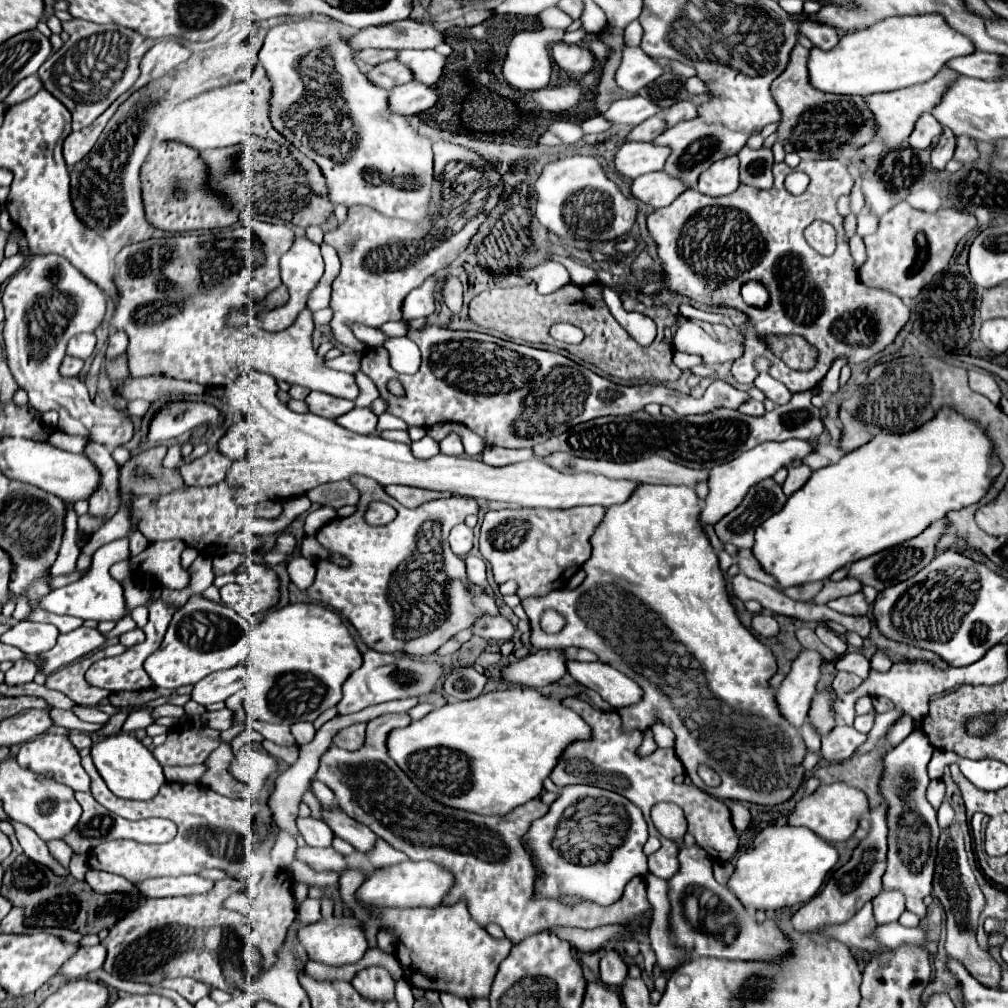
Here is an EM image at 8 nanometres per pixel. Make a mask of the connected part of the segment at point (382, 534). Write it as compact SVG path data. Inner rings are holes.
M354 474L354 478L348 478L348 480L360 490L360 500L356 504L356 512L348 518L334 518L328 524L324 524L316 532L316 540L330 554L344 556L350 562L350 566L342 568L328 560L316 562L316 580L308 590L304 590L304 594L310 598L310 602L326 604L332 610L336 610L340 616L344 616L358 630L362 642L368 644L368 648L372 648L376 652L384 652L384 654L402 652L412 658L432 654L454 634L468 628L480 612L498 614L498 608L488 594L474 596L466 588L468 576L466 576L464 560L458 558L448 546L448 532L456 524L462 524L466 516L478 514L480 506L474 498L450 496L450 498L430 500L418 508L406 508L400 502L396 502L392 496L388 496L384 492L384 488L370 478ZM372 500L388 502L390 506L396 508L398 516L386 526L368 526L364 522L364 512Z

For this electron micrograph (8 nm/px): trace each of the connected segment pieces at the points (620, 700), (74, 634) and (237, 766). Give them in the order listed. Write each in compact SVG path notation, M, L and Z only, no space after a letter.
M568 660L568 672L576 682L596 690L614 710L630 706L642 698L642 688L626 674L610 668L610 664Z
M76 628L72 632L60 634L58 642L52 650L46 650L46 654L38 654L40 658L40 672L44 676L52 674L54 670L94 652L96 648L100 648L102 644L106 644L106 638L96 630L96 628Z
M246 746L238 752L234 752L234 760L228 766L228 772L240 782L244 782L252 788L260 788L260 784L262 782L266 784L268 778L276 772L276 768L278 768L278 764L270 754L266 754L266 752L262 754L262 752L252 750L250 746Z

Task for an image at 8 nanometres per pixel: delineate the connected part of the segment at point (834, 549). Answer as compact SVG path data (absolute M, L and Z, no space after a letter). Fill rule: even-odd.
M942 408L930 422L910 434L880 432L868 444L844 454L836 464L814 470L810 480L788 498L784 508L758 526L752 554L758 558L762 570L776 578L778 590L830 578L832 572L860 558L914 538L950 510L962 510L978 502L1000 468L992 442L984 432L974 422L962 418L962 414Z

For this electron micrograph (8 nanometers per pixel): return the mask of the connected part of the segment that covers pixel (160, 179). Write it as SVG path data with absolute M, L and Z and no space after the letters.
M164 142L156 144L150 154L146 156L146 162L140 170L140 190L142 190L142 204L146 208L146 220L162 230L162 206L168 204L168 190L172 188L198 188L202 182L202 160L198 158L198 152L176 144L176 142Z

